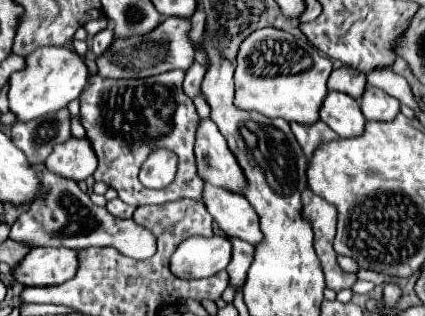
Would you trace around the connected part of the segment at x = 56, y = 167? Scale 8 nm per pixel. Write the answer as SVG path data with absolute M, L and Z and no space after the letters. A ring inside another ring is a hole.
M69 138L53 148L53 154L45 164L55 174L71 178L75 182L85 180L97 168L97 156L93 154L93 146L87 138Z

